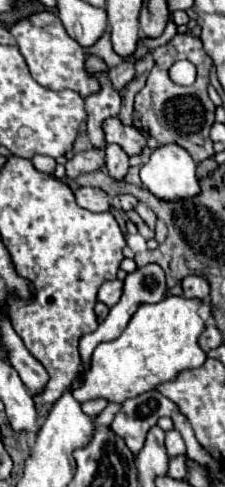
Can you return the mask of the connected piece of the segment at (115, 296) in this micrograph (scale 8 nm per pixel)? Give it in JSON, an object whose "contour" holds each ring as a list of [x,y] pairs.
{"contour":[[[113,279],[113,281],[105,281],[99,289],[99,301],[103,301],[107,307],[113,307],[123,293],[123,281]]]}

